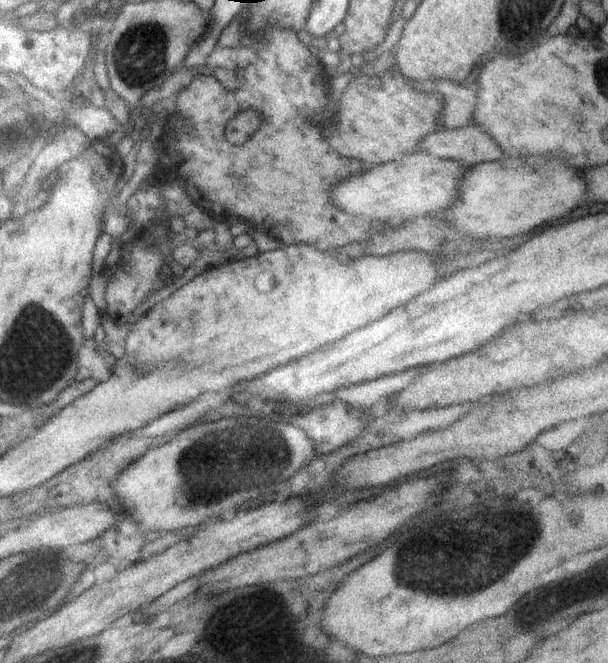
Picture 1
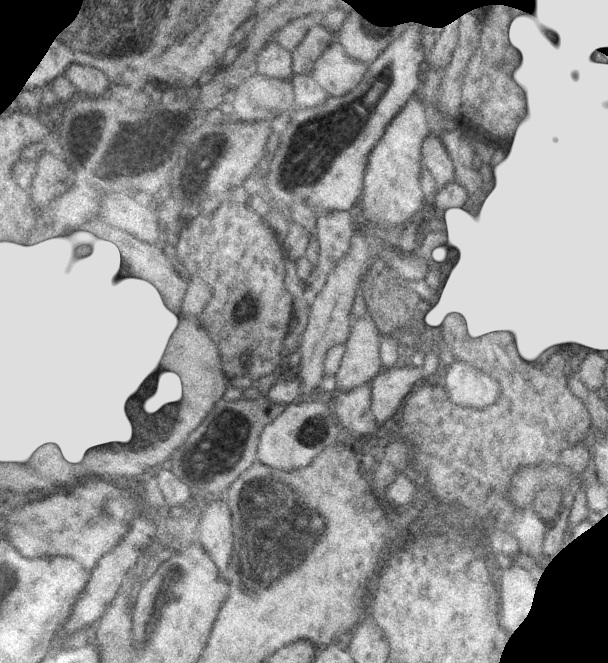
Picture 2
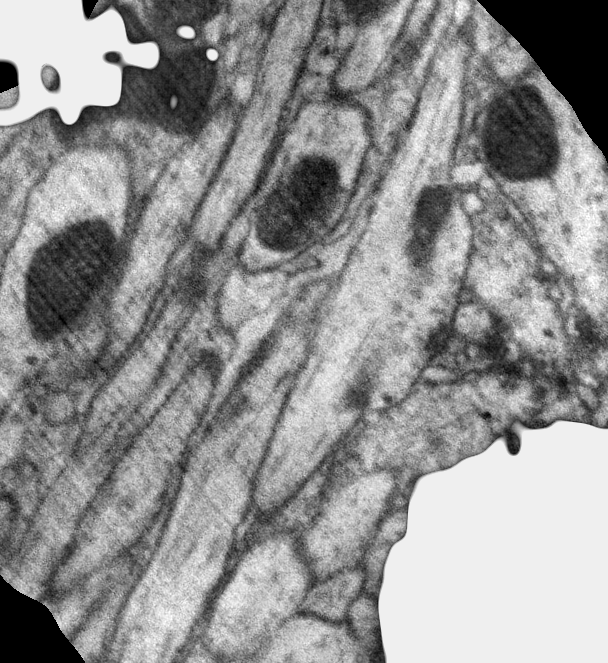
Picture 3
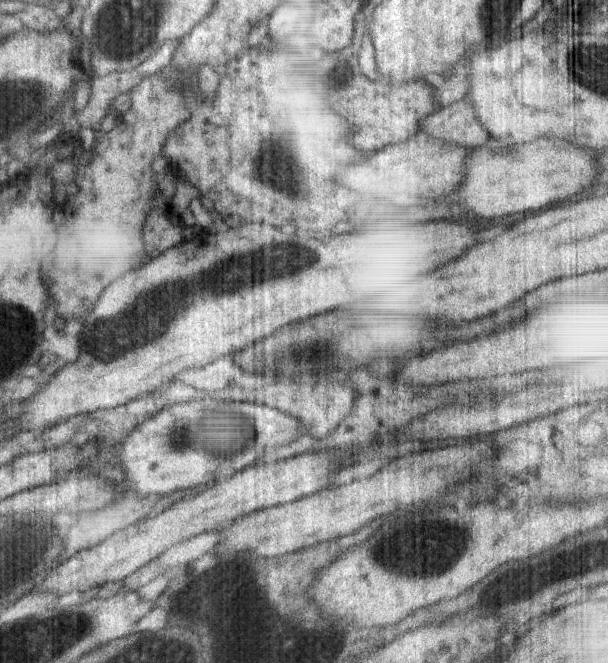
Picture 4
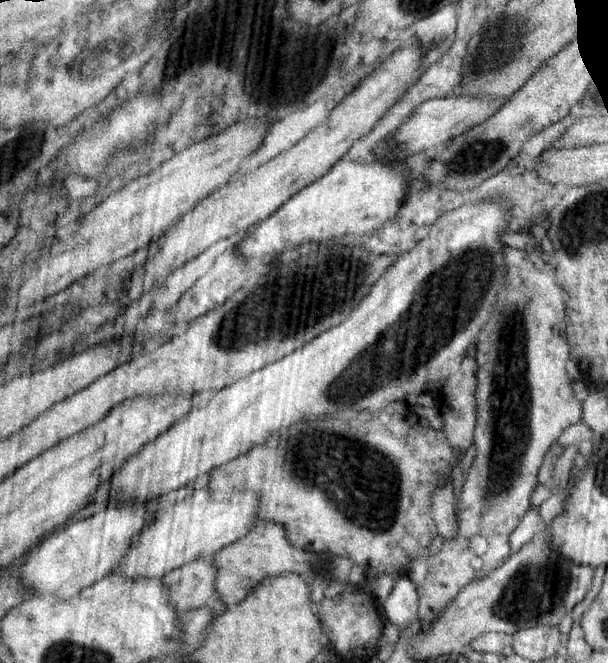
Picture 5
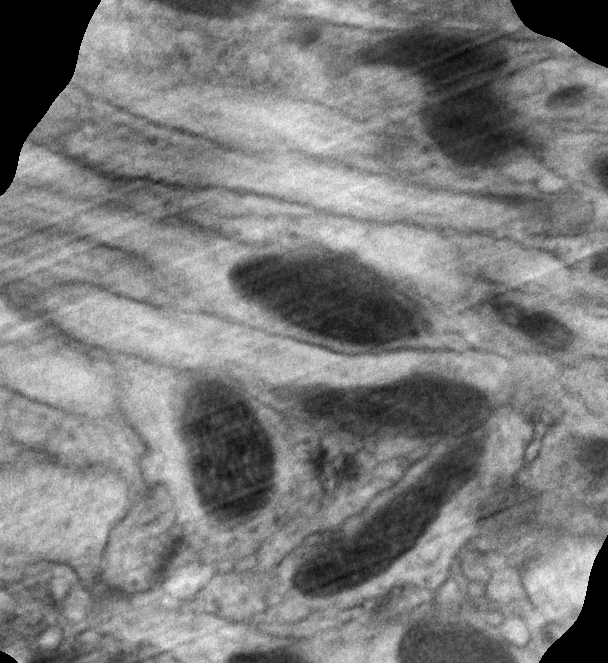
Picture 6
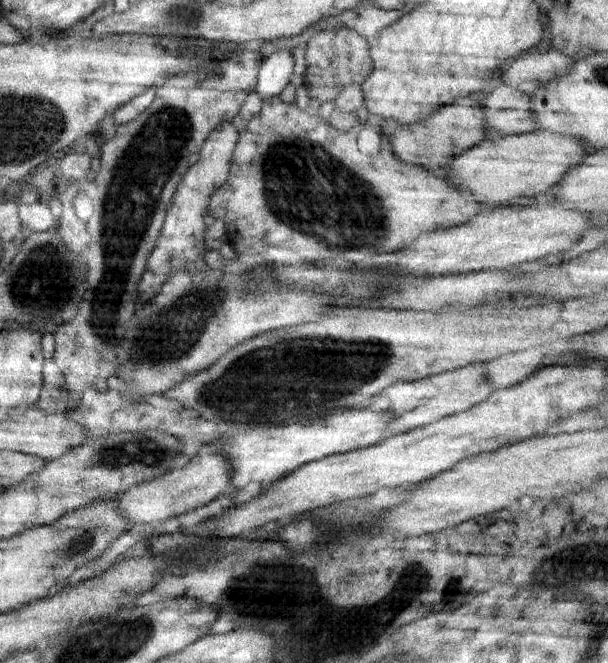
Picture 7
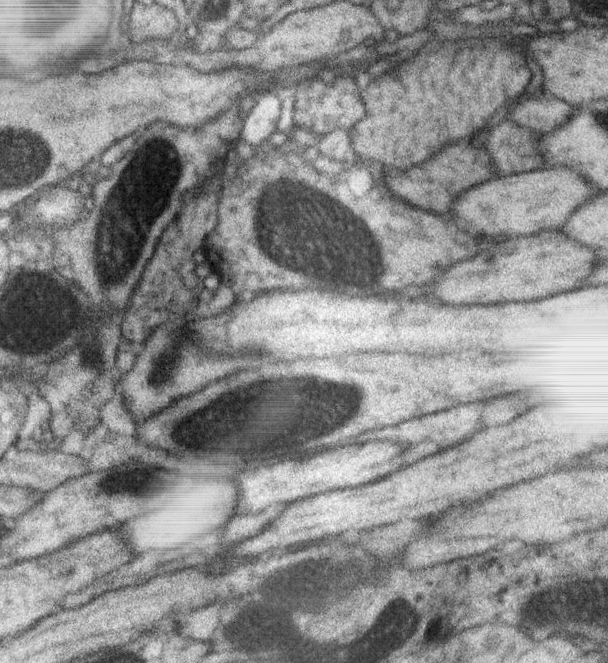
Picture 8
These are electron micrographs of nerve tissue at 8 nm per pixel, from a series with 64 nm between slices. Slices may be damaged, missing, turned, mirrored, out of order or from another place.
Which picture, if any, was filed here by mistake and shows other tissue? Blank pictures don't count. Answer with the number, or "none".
2

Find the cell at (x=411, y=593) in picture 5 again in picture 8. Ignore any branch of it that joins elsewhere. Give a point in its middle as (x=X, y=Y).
(x=257, y=129)

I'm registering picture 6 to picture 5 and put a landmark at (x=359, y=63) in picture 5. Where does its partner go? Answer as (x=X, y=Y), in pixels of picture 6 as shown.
(x=535, y=184)

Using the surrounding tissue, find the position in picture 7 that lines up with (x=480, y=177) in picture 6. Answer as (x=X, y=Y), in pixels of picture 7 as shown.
(x=231, y=554)

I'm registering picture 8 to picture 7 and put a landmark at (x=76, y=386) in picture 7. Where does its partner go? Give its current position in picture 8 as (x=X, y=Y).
(x=59, y=416)

